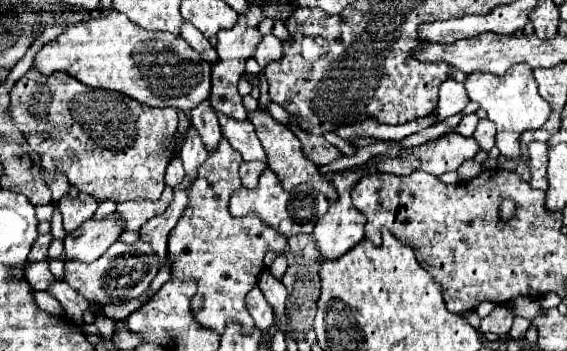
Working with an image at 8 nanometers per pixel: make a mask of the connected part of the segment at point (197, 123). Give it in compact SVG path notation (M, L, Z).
M203 100L199 106L195 106L191 112L191 122L193 126L199 130L201 138L203 138L203 144L207 146L207 150L215 150L219 138L221 138L221 126L219 126L219 120L217 120L217 114L215 110L211 108L211 102L209 100Z

